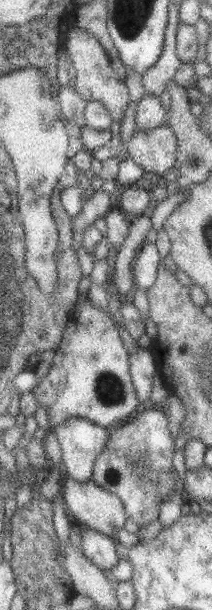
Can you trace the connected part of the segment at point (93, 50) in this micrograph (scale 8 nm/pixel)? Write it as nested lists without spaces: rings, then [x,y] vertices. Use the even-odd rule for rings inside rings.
[[[78,27],[73,28],[66,37],[66,51],[68,51],[70,60],[77,73],[74,91],[77,91],[78,95],[87,103],[96,101],[104,105],[111,119],[121,123],[131,100],[124,80],[120,79],[119,75],[116,75],[116,72],[111,68],[111,60],[108,57],[108,53],[104,50],[100,41],[96,40],[95,36]]]

